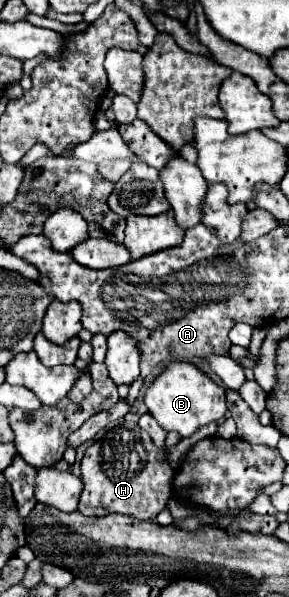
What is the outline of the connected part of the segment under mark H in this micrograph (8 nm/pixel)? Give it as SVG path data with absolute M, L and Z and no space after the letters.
M120 423L112 429L108 429L104 433L104 437L94 441L82 457L84 489L80 495L78 511L86 513L86 515L94 515L94 517L120 513L120 515L128 515L128 517L136 517L136 519L144 519L144 521L154 519L164 509L166 501L172 497L172 477L174 477L174 469L170 467L170 463L166 459L166 451L156 447L152 443L152 439L148 437L148 433L144 433L144 429L140 429L136 423L132 423L132 425Z

